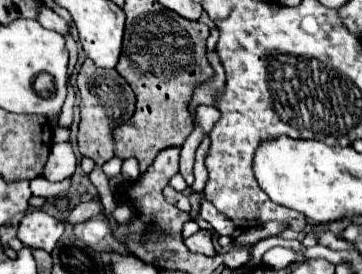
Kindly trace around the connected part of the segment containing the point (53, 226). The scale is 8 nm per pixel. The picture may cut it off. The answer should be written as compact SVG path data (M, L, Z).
M42 210L28 212L18 228L18 240L24 246L42 248L46 252L52 252L56 248L56 242L60 240L62 234L64 234L64 224Z

